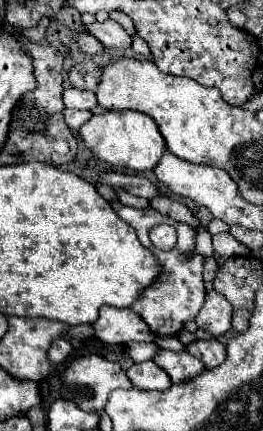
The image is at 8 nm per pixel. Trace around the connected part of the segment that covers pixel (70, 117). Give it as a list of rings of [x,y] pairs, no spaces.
[[[65,109],[65,123],[71,131],[77,131],[85,121],[91,119],[91,111],[79,111],[79,109]]]

